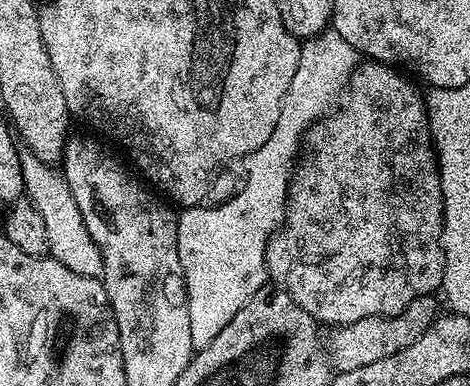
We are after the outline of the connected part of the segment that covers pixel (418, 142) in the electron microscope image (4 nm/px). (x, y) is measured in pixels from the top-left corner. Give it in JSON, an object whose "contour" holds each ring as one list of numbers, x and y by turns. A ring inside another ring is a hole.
{"contour":[[363,60,356,65,355,73,349,78,351,110,336,109,311,123,307,129,305,149,287,188,287,215,283,218,283,225,267,241,267,272,270,281,278,289,289,292,289,296,293,296,293,300,297,300,297,304,309,312,309,316,316,318,320,324,327,325,328,322,331,328,350,326,354,321,364,320,365,317,398,314,417,297,434,295,443,284,443,193,439,179,439,160,435,157,435,143,431,141,431,120,427,117,424,95,421,90,419,94,418,88,403,74,406,73,400,72,395,66,387,66,384,62]]}

